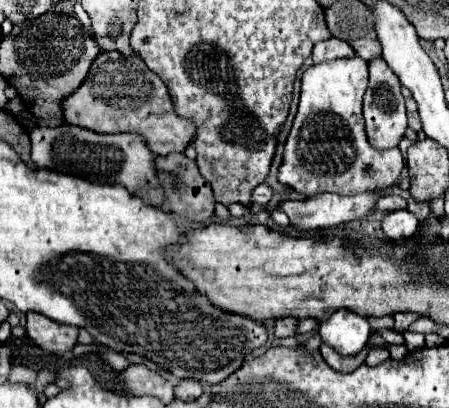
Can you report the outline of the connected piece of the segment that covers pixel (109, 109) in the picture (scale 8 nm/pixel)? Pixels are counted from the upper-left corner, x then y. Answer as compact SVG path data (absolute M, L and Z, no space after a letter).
M101 52L85 82L69 100L63 100L65 120L81 128L89 128L101 134L137 132L145 138L145 144L155 156L167 156L171 152L185 152L195 138L195 124L175 114L167 86L161 78L147 68L139 56L121 56L119 52Z

